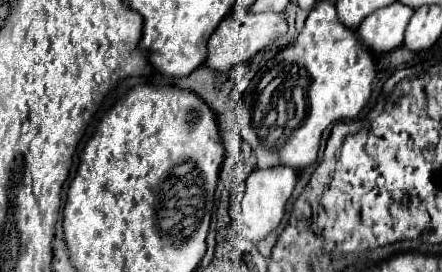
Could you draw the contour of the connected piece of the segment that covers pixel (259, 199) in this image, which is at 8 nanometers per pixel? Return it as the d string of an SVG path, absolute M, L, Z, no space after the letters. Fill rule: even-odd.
M271 166L271 168L255 168L247 180L245 180L245 194L241 198L241 212L237 216L239 222L239 234L249 240L249 242L259 242L263 240L269 232L273 232L283 214L285 214L285 204L291 198L297 182L297 172L289 166Z

